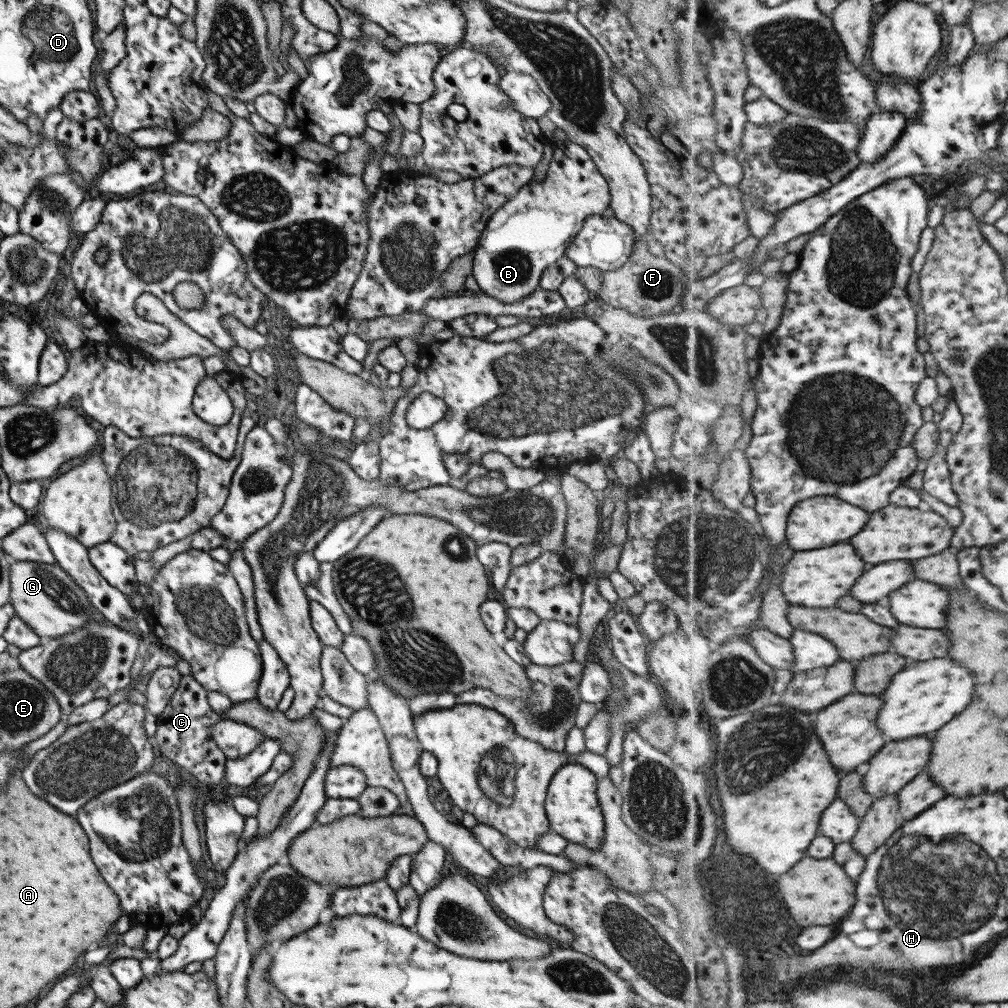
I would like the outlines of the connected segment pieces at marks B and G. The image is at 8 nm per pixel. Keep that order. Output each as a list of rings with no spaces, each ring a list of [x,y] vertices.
[[[569,140],[552,141],[552,145],[553,158],[547,166],[544,180],[539,182],[529,180],[515,192],[515,196],[497,208],[487,219],[485,228],[472,249],[470,275],[475,279],[479,292],[505,304],[529,296],[538,287],[543,270],[555,264],[564,255],[572,241],[571,238],[579,232],[584,220],[589,219],[591,215],[601,215],[609,205],[607,181],[599,175],[597,167],[593,165],[585,150]]]
[[[11,561],[8,568],[9,602],[14,614],[32,632],[44,639],[61,638],[73,630],[85,626],[85,622],[94,614],[89,599],[83,589],[55,563]]]

